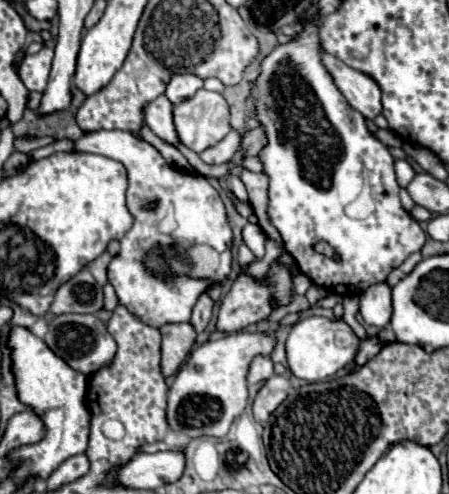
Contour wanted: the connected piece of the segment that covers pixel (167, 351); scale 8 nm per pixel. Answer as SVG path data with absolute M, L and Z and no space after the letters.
M190 322L164 324L160 328L162 334L162 374L174 374L188 358L190 348L196 340L196 330Z

